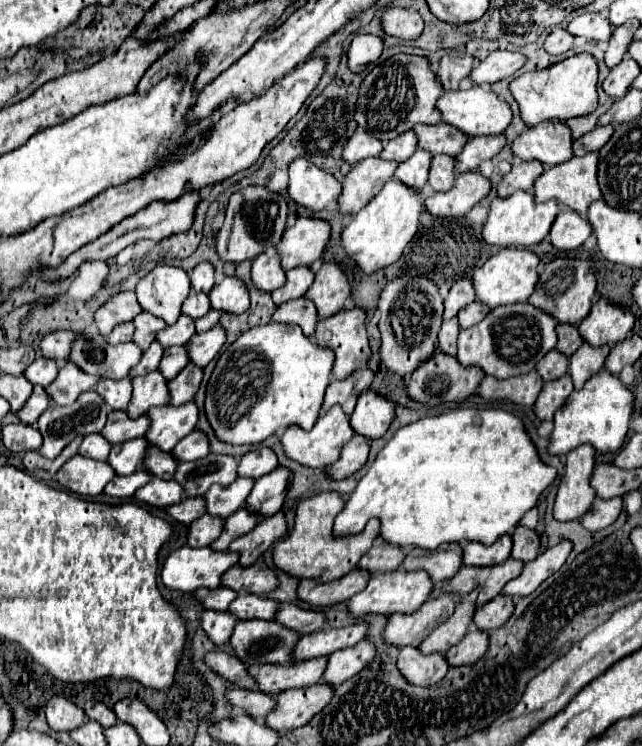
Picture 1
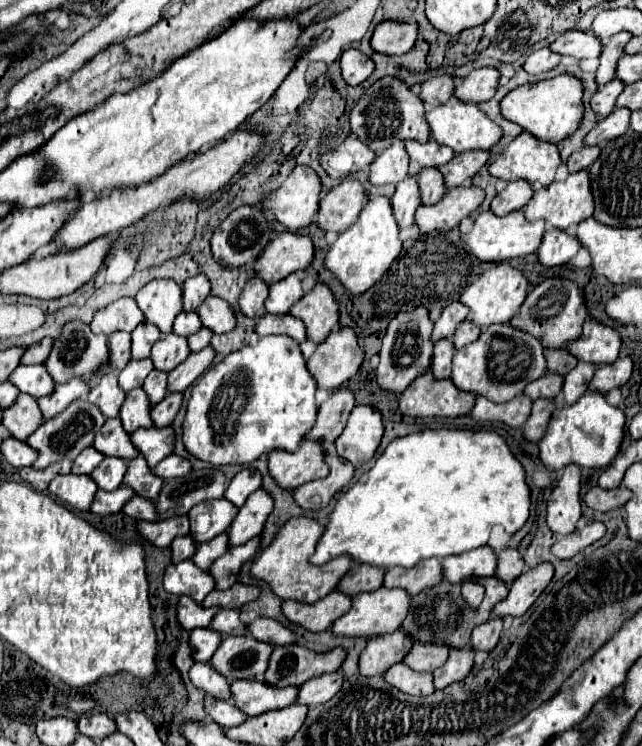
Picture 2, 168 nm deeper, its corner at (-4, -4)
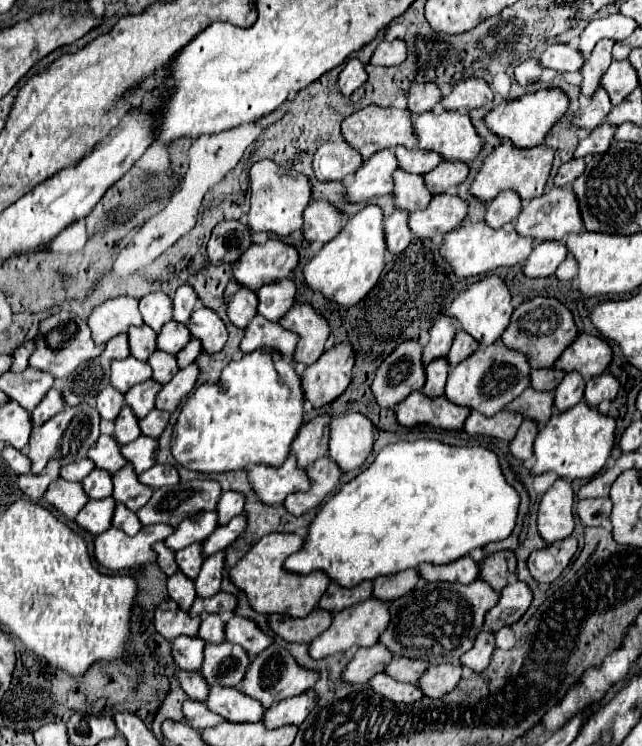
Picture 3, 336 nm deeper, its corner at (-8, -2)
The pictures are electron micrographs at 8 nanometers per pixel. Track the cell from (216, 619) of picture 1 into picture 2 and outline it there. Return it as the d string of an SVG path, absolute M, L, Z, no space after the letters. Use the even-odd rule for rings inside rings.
M195 628L191 632L191 646L195 650L195 660L197 662L209 662L211 656L215 654L217 646L221 644L223 636L221 632L213 628Z

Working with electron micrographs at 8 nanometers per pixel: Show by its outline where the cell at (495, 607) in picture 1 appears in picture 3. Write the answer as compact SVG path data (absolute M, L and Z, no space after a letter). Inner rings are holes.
M483 630L483 632L479 632L473 648L469 652L465 652L459 658L459 662L461 662L461 666L465 666L471 672L479 674L479 672L483 672L489 666L493 650L495 650L495 636L491 632Z

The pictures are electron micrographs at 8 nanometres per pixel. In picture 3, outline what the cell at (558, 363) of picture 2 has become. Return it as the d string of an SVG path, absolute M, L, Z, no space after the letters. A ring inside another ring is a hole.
M543 368L543 370L531 370L529 380L533 390L553 390L563 380L565 372L557 372L555 368Z

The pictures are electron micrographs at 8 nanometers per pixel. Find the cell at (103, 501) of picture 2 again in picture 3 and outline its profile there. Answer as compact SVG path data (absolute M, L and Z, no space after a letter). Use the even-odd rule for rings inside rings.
M105 498L105 500L91 500L83 506L83 510L75 516L75 522L87 530L91 536L99 536L105 530L111 528L109 520L113 518L113 498Z

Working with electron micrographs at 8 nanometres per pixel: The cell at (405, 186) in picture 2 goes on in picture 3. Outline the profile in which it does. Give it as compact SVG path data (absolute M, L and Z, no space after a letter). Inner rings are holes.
M395 210L385 220L385 244L387 244L387 252L399 254L399 252L403 252L409 246L411 232L409 232L407 220L409 220L409 212L403 212L403 210Z

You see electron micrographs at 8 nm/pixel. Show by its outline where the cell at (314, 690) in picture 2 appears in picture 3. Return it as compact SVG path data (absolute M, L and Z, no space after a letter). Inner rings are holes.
M309 692L281 700L279 704L273 704L273 708L265 710L263 724L269 730L275 730L275 728L281 728L287 724L301 726L301 722L309 714L309 708L313 708L313 696L309 696Z

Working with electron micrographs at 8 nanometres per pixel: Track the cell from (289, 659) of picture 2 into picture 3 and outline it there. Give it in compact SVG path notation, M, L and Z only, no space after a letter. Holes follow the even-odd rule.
M271 644L261 654L253 656L253 660L251 660L251 664L249 664L247 672L245 672L241 690L243 690L243 694L259 700L263 704L263 708L269 708L269 706L277 704L277 702L281 702L285 698L307 692L315 682L317 682L317 672L309 672L309 670L297 666L293 656L289 656L289 652L283 646Z

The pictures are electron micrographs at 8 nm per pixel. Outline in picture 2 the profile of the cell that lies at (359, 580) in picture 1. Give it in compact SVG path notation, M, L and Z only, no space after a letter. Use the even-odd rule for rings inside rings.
M333 590L323 600L315 604L303 604L297 600L285 600L283 602L283 614L291 620L301 624L307 630L327 630L341 614L349 612L351 608L351 596L343 594L341 590Z

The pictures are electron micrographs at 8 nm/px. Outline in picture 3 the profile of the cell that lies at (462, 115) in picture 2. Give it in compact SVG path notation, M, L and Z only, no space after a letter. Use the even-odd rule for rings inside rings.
M431 110L425 114L413 116L413 132L417 136L417 148L437 152L443 160L459 160L459 162L473 162L481 150L481 138L477 136L471 118L467 112L459 110Z

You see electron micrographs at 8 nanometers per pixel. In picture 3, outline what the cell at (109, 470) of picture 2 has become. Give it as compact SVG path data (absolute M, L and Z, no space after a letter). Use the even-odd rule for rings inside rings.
M93 470L83 482L83 490L85 494L89 496L89 500L103 500L103 498L109 498L109 488L113 488L113 484L109 484L111 476L107 472L101 472L101 470Z

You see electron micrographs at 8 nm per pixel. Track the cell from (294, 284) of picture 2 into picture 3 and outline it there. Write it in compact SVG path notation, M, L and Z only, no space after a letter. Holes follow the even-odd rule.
M281 280L281 282L273 282L273 284L265 284L263 288L257 290L257 298L259 298L259 306L257 312L271 320L277 322L295 302L295 282L293 280Z

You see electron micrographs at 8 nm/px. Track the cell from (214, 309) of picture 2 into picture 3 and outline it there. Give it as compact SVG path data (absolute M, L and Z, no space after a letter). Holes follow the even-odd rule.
M207 308L195 310L189 318L187 328L191 338L197 338L201 342L205 354L215 354L225 346L227 328L221 318L215 312L209 312Z

